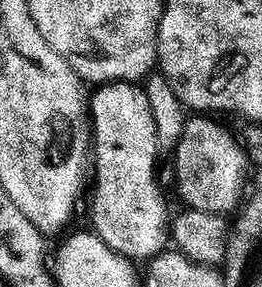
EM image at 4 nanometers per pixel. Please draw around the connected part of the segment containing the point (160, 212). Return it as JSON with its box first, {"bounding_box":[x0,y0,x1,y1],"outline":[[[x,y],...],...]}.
{"bounding_box":[89,82,171,260],"outline":[[[106,82],[96,87],[97,91],[92,91],[89,99],[89,113],[91,115],[91,158],[95,163],[95,181],[91,186],[91,194],[93,190],[93,203],[89,206],[89,214],[93,217],[93,226],[91,226],[92,233],[95,233],[101,237],[103,244],[107,244],[115,252],[119,252],[124,258],[130,260],[148,260],[154,258],[156,254],[161,253],[166,249],[167,243],[171,238],[170,222],[171,213],[169,214],[169,206],[165,203],[165,194],[161,191],[161,186],[157,183],[157,161],[159,161],[159,155],[157,153],[157,141],[155,140],[155,120],[151,116],[151,104],[147,104],[147,96],[144,89],[140,85],[132,82]]]}

